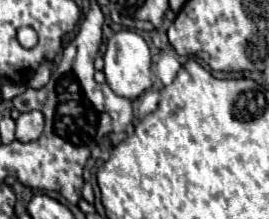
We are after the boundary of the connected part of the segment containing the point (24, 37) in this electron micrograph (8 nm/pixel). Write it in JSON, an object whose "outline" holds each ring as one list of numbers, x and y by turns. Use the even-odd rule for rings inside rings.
{"outline":[[22,27,17,31,17,39,25,48,32,48,38,42,37,33,30,27]]}

